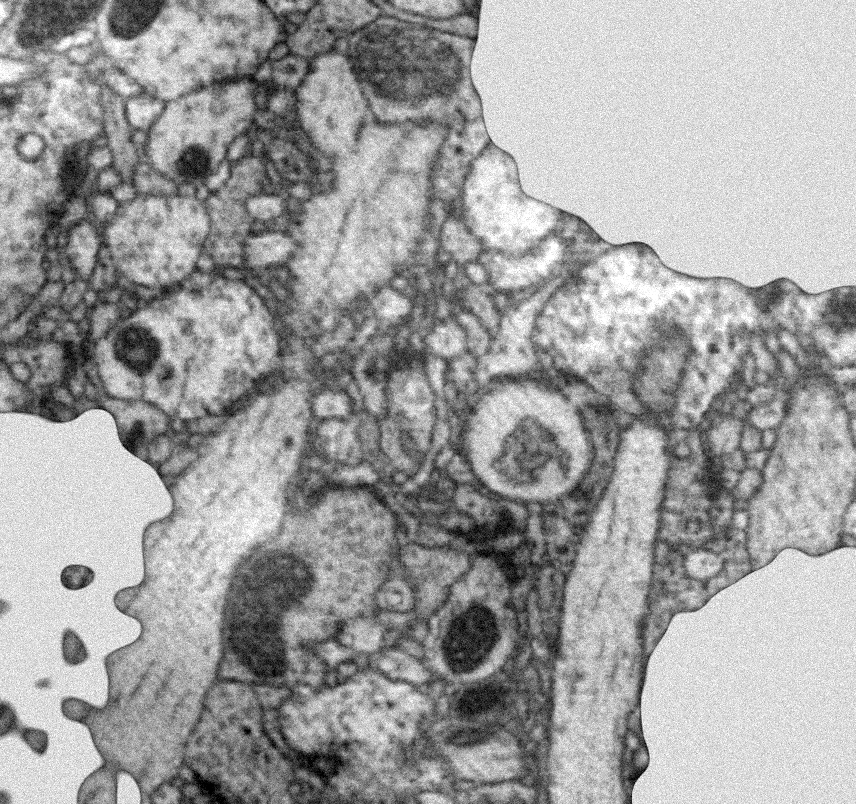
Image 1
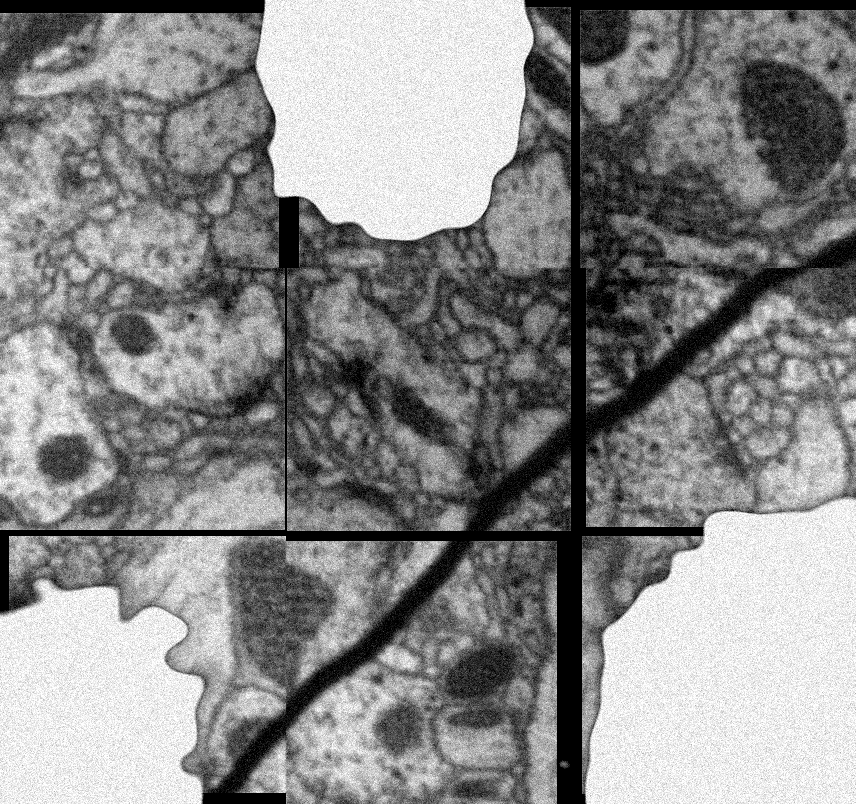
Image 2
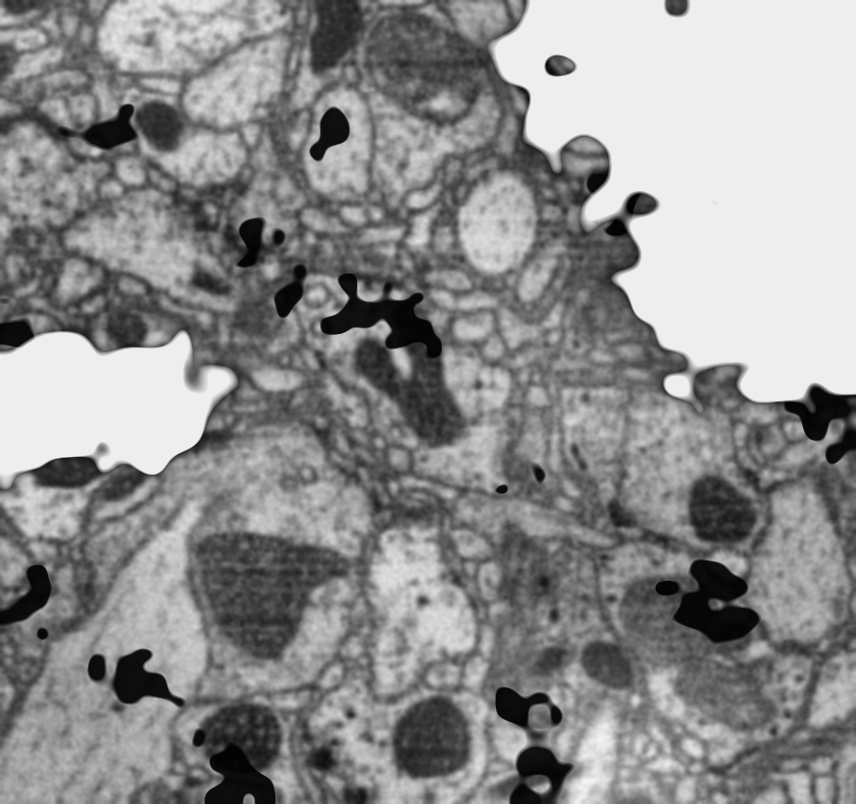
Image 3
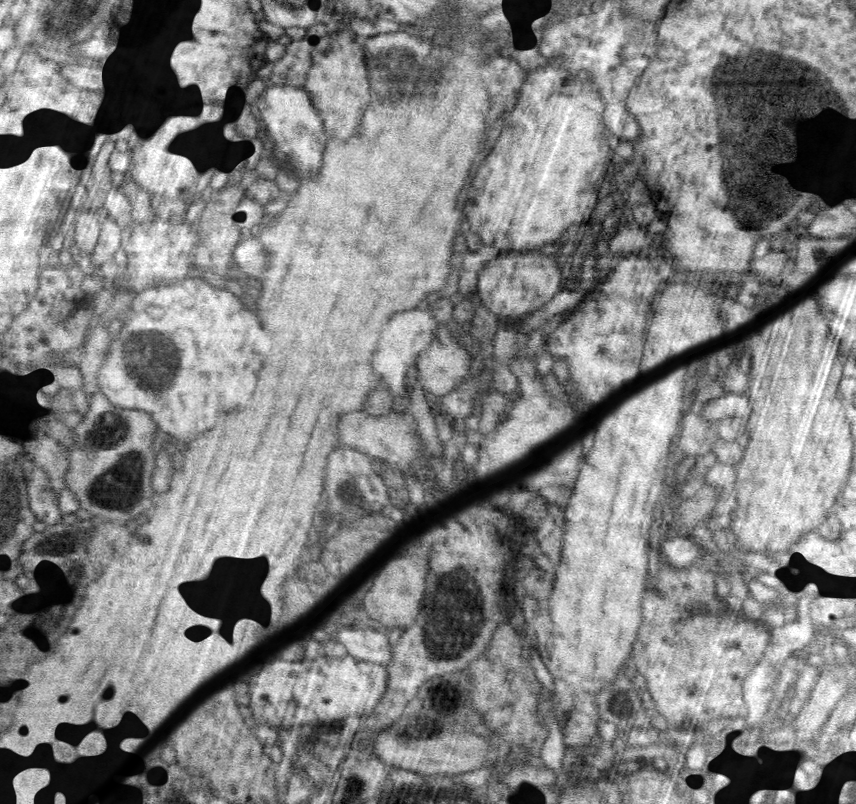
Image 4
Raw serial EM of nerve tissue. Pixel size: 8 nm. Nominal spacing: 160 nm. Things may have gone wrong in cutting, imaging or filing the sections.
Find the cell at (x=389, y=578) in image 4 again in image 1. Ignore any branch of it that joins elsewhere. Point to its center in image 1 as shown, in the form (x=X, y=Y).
(x=431, y=572)

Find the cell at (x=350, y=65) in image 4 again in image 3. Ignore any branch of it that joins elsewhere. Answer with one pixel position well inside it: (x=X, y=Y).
(x=337, y=155)

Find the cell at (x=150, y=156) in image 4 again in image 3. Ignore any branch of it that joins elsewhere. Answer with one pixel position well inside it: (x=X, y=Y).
(x=242, y=89)

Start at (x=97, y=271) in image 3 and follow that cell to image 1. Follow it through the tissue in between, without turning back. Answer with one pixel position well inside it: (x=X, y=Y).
(x=83, y=241)

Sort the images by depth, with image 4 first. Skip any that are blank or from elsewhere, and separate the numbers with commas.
4, 1, 2, 3

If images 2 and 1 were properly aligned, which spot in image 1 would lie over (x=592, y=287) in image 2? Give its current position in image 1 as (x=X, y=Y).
(x=562, y=277)

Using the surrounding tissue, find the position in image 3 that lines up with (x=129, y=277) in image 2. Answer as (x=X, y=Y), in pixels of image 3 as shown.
(x=127, y=280)

